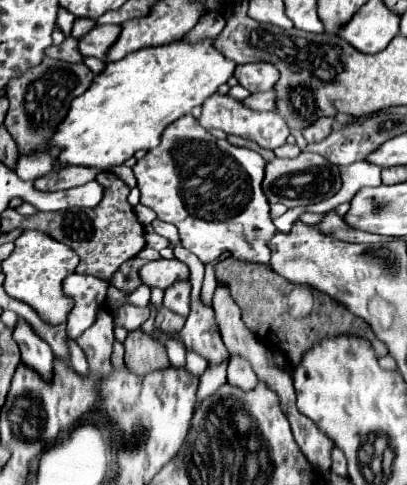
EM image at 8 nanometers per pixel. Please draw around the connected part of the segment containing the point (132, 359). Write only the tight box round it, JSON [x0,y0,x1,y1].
[125,329,169,375]

